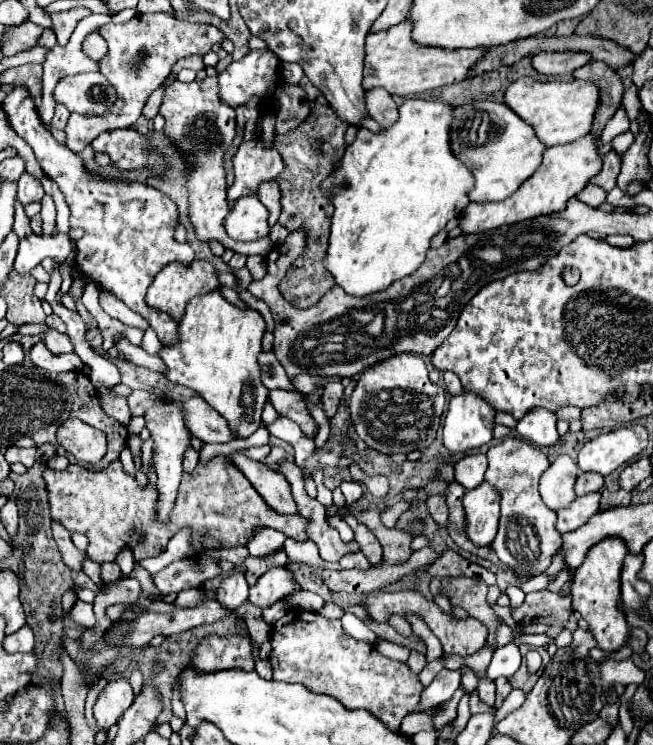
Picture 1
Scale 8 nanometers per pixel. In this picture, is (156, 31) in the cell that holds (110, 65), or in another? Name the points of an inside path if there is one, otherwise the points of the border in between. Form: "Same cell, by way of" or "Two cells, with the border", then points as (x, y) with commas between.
Same cell, by way of (119, 59)

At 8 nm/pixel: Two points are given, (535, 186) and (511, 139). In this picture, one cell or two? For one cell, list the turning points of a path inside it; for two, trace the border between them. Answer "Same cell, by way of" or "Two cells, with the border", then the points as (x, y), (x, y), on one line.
Two cells, with the border (472, 201), (478, 203), (502, 202), (509, 198), (511, 194), (520, 189), (521, 184), (524, 184), (539, 169), (546, 147)

